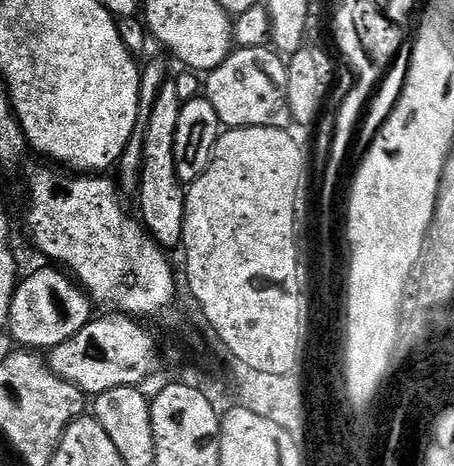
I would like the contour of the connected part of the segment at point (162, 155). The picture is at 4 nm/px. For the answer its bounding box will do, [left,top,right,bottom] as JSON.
[135,81,186,249]

